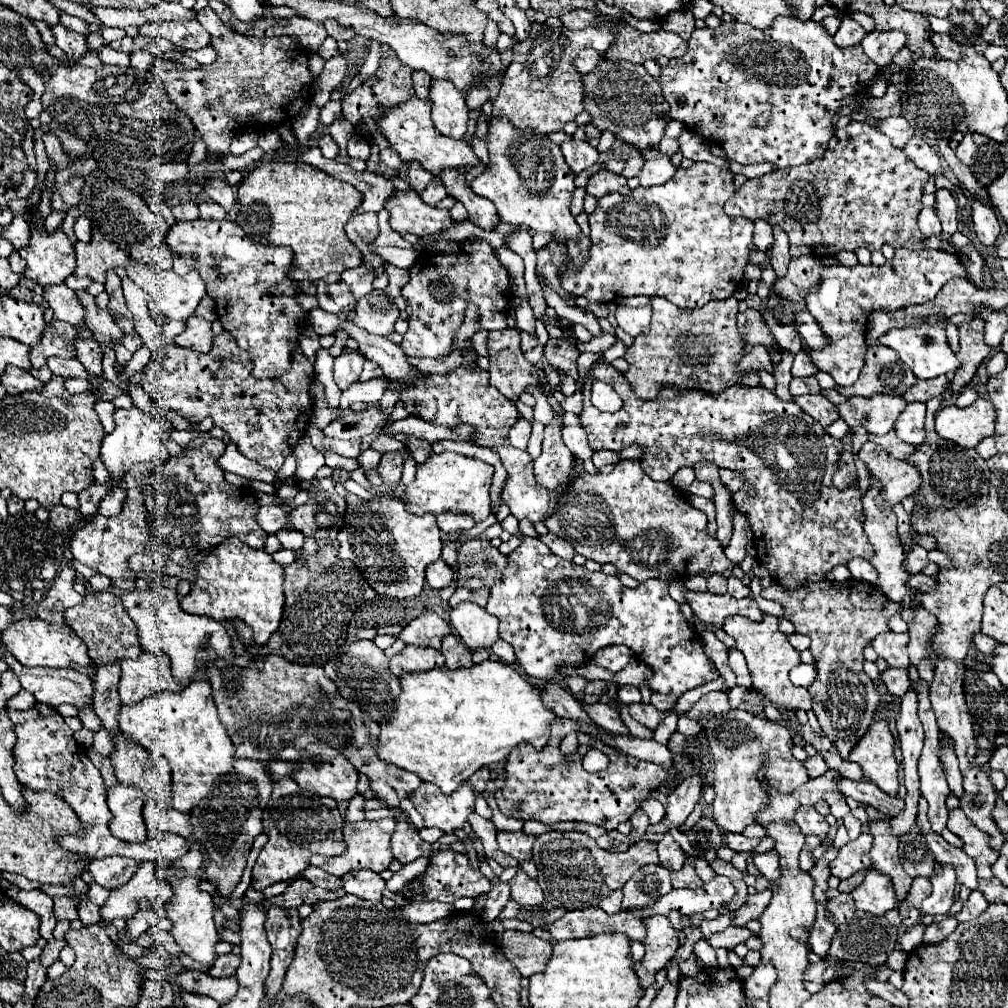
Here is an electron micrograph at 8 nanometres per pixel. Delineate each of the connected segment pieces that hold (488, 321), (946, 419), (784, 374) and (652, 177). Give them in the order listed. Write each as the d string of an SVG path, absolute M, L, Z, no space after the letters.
M482 239L462 241L460 249L460 257L426 253L410 267L410 281L402 287L410 325L402 339L402 349L408 357L446 357L452 347L452 337L458 333L458 327L462 327L462 315L470 303L478 307L480 329L506 329L508 307L512 301L506 269L496 259L494 249Z
M978 397L970 407L964 407L964 409L956 405L948 405L936 413L936 433L946 441L952 441L956 445L970 447L970 449L974 449L982 439L994 435L994 423L996 423L996 411L994 411L994 405L990 405L988 397Z
M781 352L782 361L779 365L774 367L771 373L776 381L776 395L783 401L792 401L792 395L789 390L789 384L792 380L791 369L794 360L792 353Z
M602 59L596 71L582 77L582 81L586 89L584 107L588 113L592 113L592 123L600 131L608 129L618 139L636 145L646 157L646 165L638 175L640 185L652 187L670 181L670 177L674 177L676 167L672 165L670 157L656 153L656 147L664 137L664 127L670 121L668 115L670 107L662 97L660 83L656 83L654 77L648 75L644 65L634 65L630 61L608 61L608 59Z

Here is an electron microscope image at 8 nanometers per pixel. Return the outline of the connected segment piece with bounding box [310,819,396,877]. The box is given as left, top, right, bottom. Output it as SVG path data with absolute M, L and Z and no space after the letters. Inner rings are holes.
M378 819L378 821L358 821L358 823L346 823L344 825L344 841L348 843L348 851L344 855L338 857L324 857L324 855L314 855L310 859L310 865L322 867L324 871L340 877L346 875L348 871L356 871L356 869L370 869L376 873L382 873L384 869L388 869L388 865L392 863L394 855L390 851L390 839L396 831L396 821L394 819Z

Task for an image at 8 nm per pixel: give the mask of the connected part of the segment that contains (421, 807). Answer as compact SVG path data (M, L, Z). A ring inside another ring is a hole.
M422 783L422 787L414 791L414 807L424 817L426 827L452 833L466 825L468 815L474 811L474 795L470 785L458 787L454 795L442 795L432 783Z

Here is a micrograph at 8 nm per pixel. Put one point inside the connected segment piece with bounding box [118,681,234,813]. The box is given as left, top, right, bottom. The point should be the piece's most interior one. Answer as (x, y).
(184, 727)

